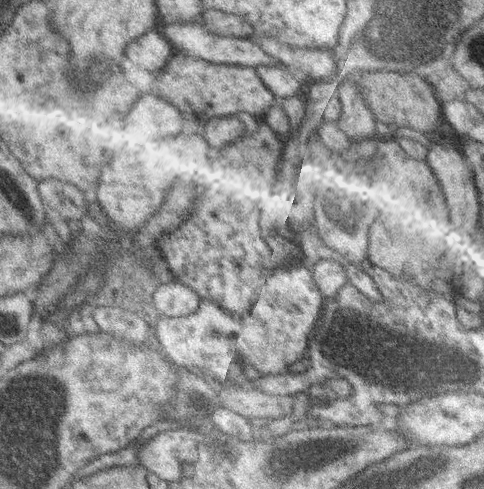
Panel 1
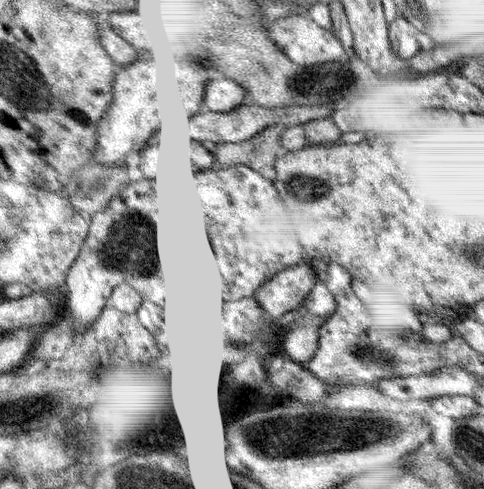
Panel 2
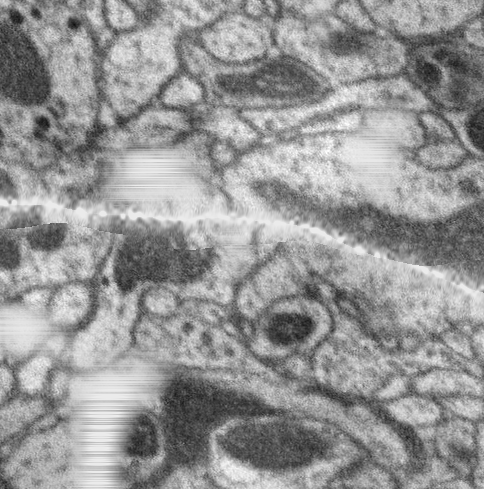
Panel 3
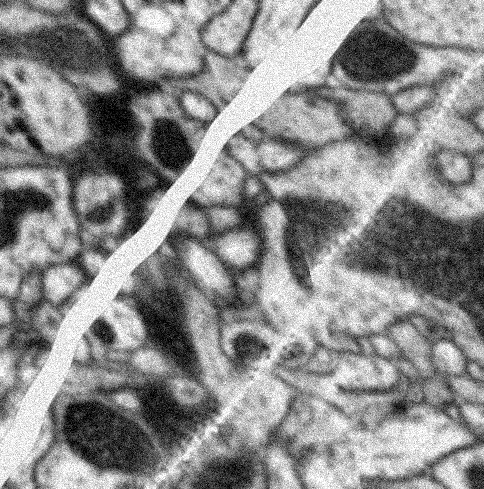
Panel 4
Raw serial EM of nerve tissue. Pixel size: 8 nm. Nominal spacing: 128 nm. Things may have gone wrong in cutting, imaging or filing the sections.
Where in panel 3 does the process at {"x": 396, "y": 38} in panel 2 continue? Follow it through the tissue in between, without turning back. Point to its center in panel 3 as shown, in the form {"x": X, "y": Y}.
{"x": 349, "y": 10}

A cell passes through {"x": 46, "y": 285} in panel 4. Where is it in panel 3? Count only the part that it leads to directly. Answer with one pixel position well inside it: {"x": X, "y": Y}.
{"x": 71, "y": 303}

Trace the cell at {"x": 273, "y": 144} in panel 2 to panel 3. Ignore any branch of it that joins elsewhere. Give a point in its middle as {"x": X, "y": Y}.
{"x": 193, "y": 152}

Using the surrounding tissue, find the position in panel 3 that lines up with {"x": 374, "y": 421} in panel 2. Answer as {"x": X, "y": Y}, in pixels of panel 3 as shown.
{"x": 369, "y": 430}

